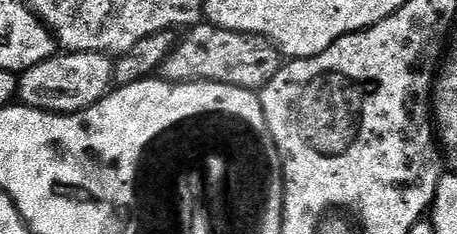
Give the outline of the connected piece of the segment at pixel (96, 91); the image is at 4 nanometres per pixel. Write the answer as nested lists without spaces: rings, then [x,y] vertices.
[[[57,52],[52,58],[35,64],[20,75],[17,98],[20,105],[52,114],[74,114],[86,110],[91,104],[109,93],[113,83],[114,59],[107,54],[95,52]]]

